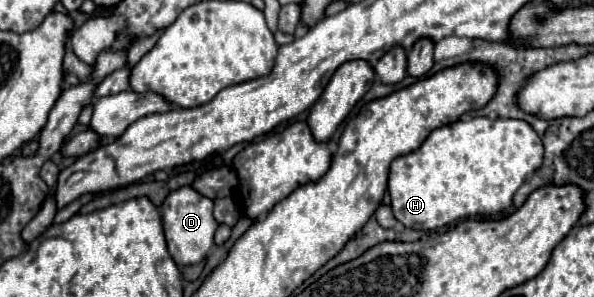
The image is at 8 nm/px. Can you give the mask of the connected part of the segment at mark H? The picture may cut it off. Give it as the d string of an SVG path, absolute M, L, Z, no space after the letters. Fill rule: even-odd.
M473 117L467 121L455 121L451 125L431 131L425 143L409 153L401 155L391 163L389 173L389 195L393 215L409 229L431 231L449 225L457 219L477 217L477 215L497 215L511 207L515 191L531 177L543 161L543 143L533 127L519 119L487 119Z

